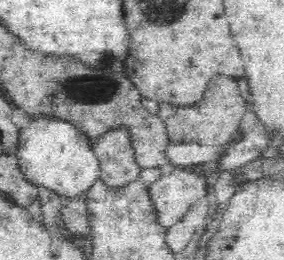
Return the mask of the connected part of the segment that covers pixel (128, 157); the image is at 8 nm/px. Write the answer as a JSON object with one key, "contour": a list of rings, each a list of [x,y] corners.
{"contour":[[[113,127],[91,143],[92,150],[100,161],[100,178],[105,185],[123,187],[131,181],[141,179],[139,172],[142,167],[137,163],[133,146],[131,132],[126,127]]]}

